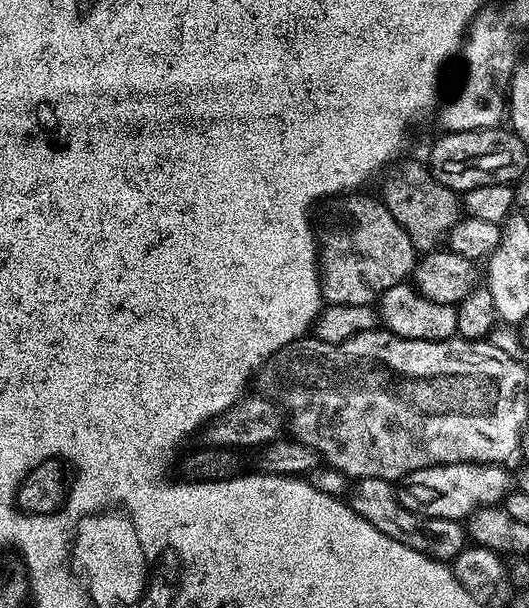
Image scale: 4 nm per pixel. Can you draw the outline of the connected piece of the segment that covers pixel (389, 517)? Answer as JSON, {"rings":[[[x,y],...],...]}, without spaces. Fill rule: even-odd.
{"rings":[[[364,477],[356,485],[359,486],[356,487],[355,494],[349,497],[352,511],[369,523],[373,523],[377,531],[389,535],[389,539],[397,539],[397,543],[413,551],[421,551],[426,557],[432,557],[434,561],[444,563],[454,562],[455,557],[463,552],[468,544],[466,528],[460,522],[440,517],[423,517],[420,513],[409,511],[399,502],[399,494],[392,482]]]}

